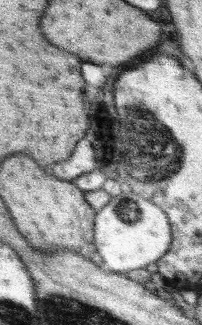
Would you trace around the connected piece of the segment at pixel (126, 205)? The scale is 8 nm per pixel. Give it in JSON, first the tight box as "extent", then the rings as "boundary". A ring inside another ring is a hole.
{"extent":[95,190,172,274],"boundary":[[[132,190],[121,191],[121,194],[112,196],[110,201],[96,211],[95,218],[95,245],[103,261],[103,271],[127,274],[129,270],[143,269],[147,264],[157,263],[164,254],[171,249],[172,228],[168,215],[160,206],[147,202]]]}

